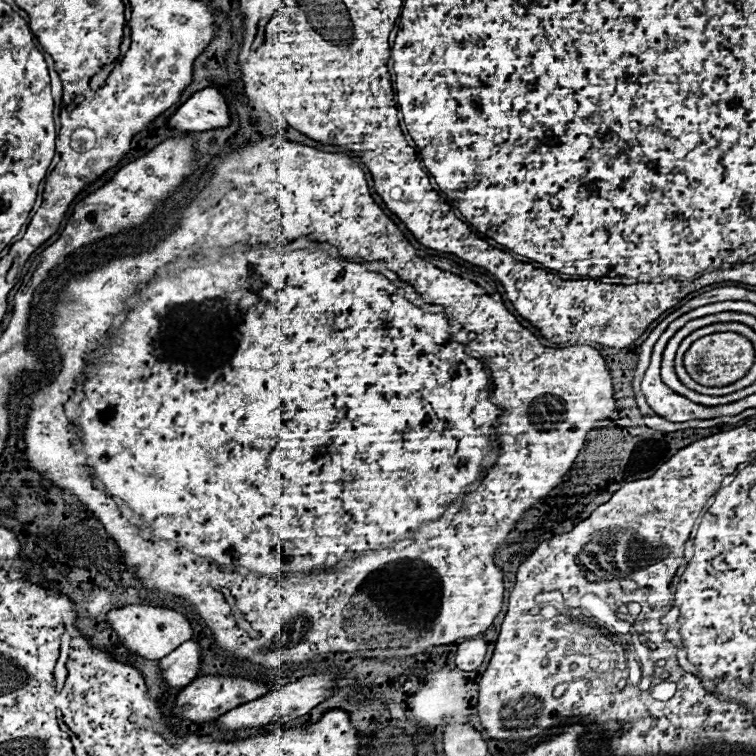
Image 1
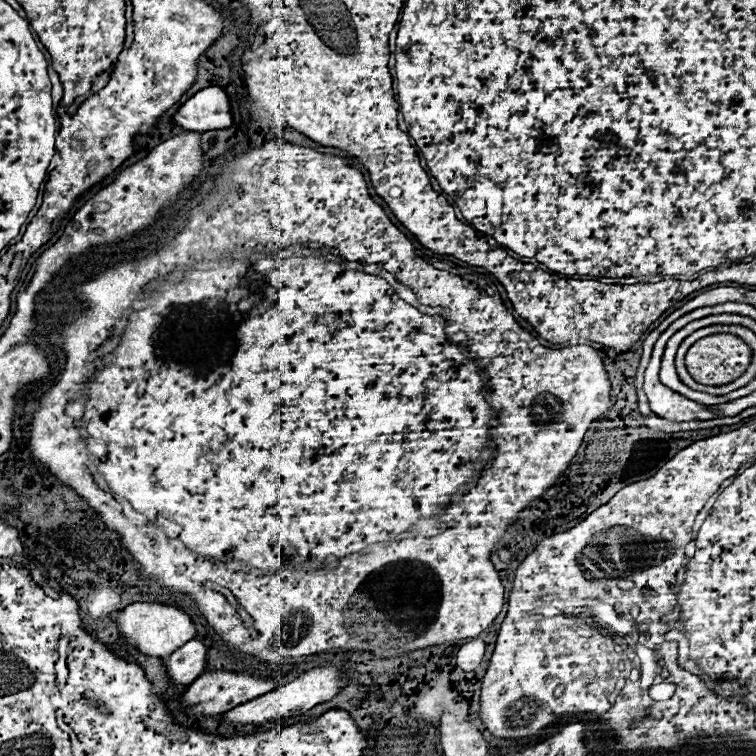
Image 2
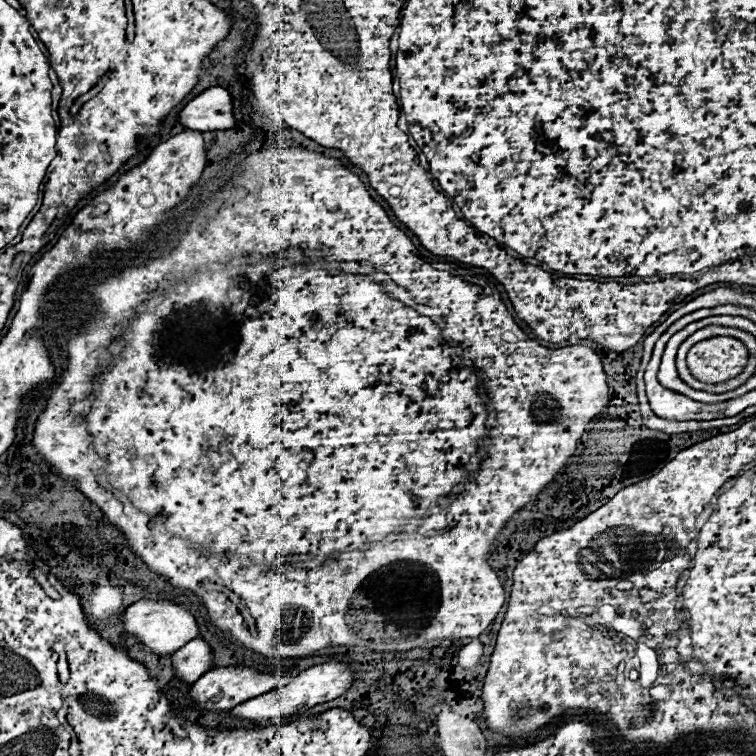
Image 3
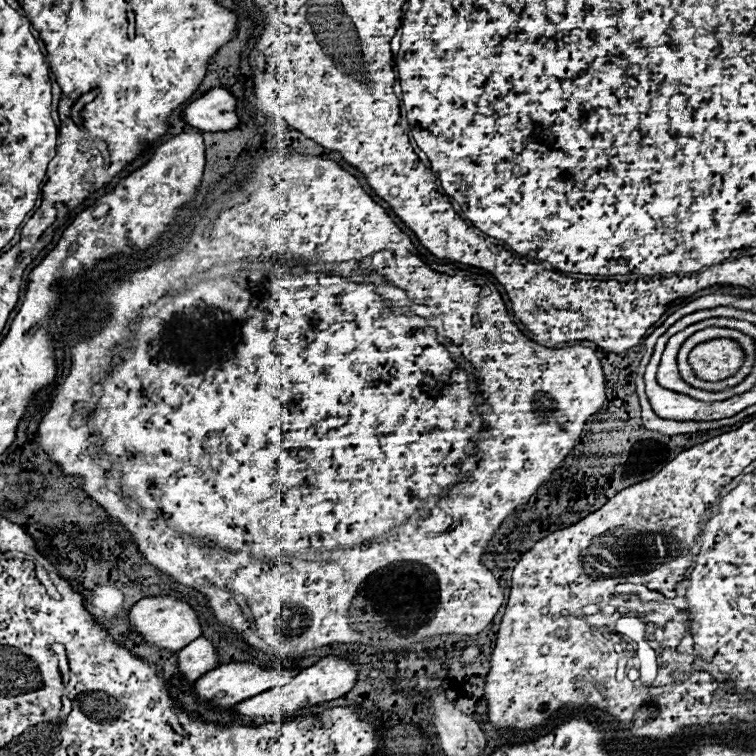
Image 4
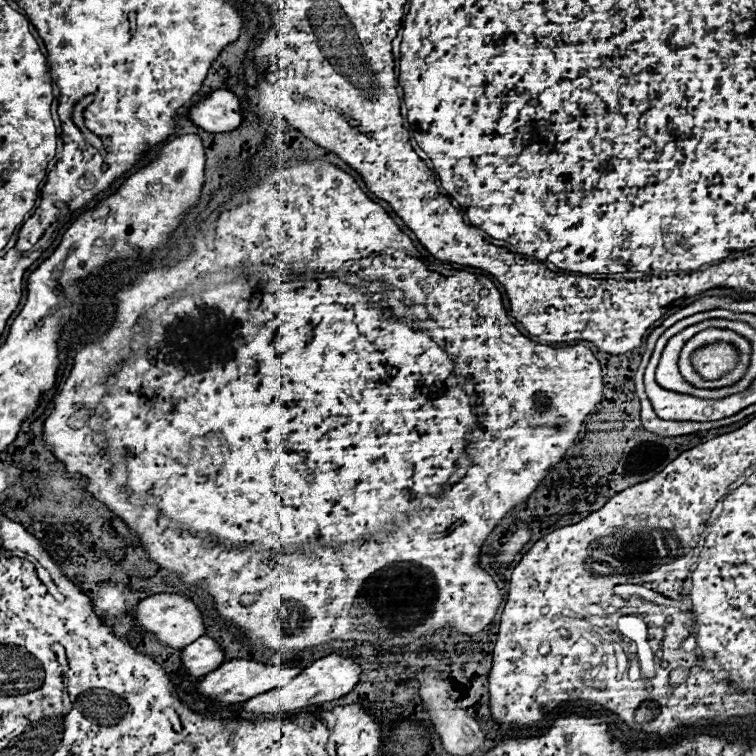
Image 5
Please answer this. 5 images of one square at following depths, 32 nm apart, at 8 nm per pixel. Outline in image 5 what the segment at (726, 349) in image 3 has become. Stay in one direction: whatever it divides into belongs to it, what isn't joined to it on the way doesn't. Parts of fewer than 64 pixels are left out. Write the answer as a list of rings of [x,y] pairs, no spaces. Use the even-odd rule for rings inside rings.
[[[716,342],[710,346],[700,346],[692,352],[692,366],[694,370],[706,378],[716,380],[738,364],[738,350],[728,342]]]

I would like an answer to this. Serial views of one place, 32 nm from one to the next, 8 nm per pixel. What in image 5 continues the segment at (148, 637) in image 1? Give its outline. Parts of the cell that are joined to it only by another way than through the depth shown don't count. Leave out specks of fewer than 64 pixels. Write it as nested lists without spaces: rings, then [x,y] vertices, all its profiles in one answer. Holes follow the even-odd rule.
[[[156,594],[140,600],[134,608],[134,622],[142,632],[154,636],[160,644],[170,648],[184,648],[204,636],[204,624],[198,608],[180,594]]]

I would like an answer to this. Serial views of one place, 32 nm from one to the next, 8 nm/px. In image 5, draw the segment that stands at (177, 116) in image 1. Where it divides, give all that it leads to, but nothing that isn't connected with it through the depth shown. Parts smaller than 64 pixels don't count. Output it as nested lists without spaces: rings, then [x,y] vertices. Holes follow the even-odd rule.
[[[214,90],[188,108],[194,126],[206,132],[230,132],[240,126],[240,102],[230,90]]]

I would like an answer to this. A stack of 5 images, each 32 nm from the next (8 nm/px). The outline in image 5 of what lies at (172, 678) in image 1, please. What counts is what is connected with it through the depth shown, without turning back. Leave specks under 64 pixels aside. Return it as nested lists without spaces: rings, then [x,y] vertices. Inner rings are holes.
[[[200,636],[198,640],[182,648],[180,658],[182,658],[182,668],[188,672],[190,678],[202,678],[224,662],[224,652],[212,638]]]

